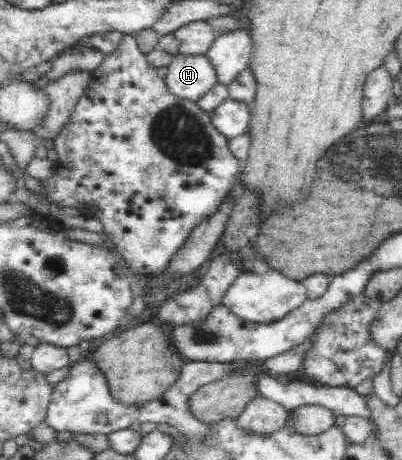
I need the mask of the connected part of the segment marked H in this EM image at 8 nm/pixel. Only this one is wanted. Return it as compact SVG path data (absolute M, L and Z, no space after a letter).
M177 53L167 66L164 76L172 95L197 101L216 84L215 70L205 54L182 55Z

